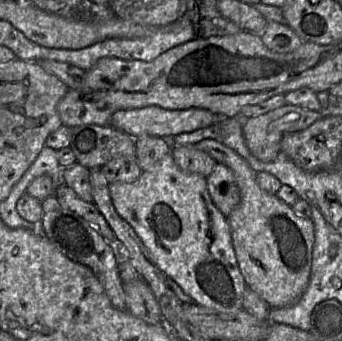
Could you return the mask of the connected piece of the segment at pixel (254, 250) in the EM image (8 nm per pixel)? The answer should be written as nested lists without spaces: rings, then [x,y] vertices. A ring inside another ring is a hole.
[[[204,139],[194,146],[211,155],[218,163],[227,166],[236,178],[241,201],[228,216],[228,222],[237,262],[247,287],[268,302],[272,308],[282,308],[294,304],[302,296],[310,281],[315,242],[315,228],[312,219],[299,216],[292,206],[284,203],[277,195],[262,190],[257,183],[258,172],[250,166],[245,158],[219,139]]]

